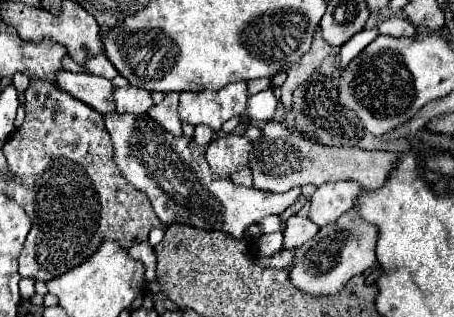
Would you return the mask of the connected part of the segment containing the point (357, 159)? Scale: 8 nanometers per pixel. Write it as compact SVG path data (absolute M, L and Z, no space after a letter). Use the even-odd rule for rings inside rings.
M271 120L265 122L261 136L253 142L253 150L249 152L249 168L253 172L251 188L281 194L295 186L305 186L305 184L321 186L325 182L339 182L339 180L357 182L363 190L381 188L397 158L399 158L397 152L377 152L377 150L367 152L347 146L319 146L313 144L311 140L305 140L299 132L283 126L281 122Z

